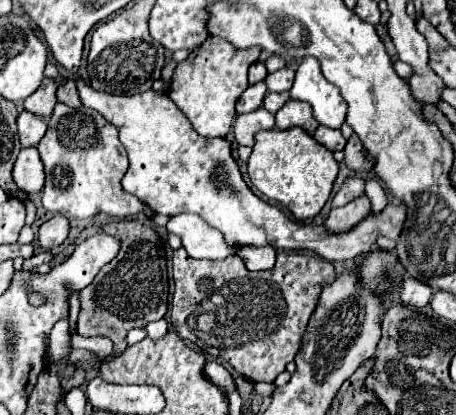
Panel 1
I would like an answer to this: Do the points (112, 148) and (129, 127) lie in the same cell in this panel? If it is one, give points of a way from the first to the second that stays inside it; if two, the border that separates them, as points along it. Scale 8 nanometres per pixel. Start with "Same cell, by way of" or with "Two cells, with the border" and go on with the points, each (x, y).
Two cells, with the border (82, 106), (95, 109), (118, 128), (119, 140), (124, 144), (129, 159), (128, 172), (121, 180), (121, 186), (124, 188), (124, 191), (137, 197)

